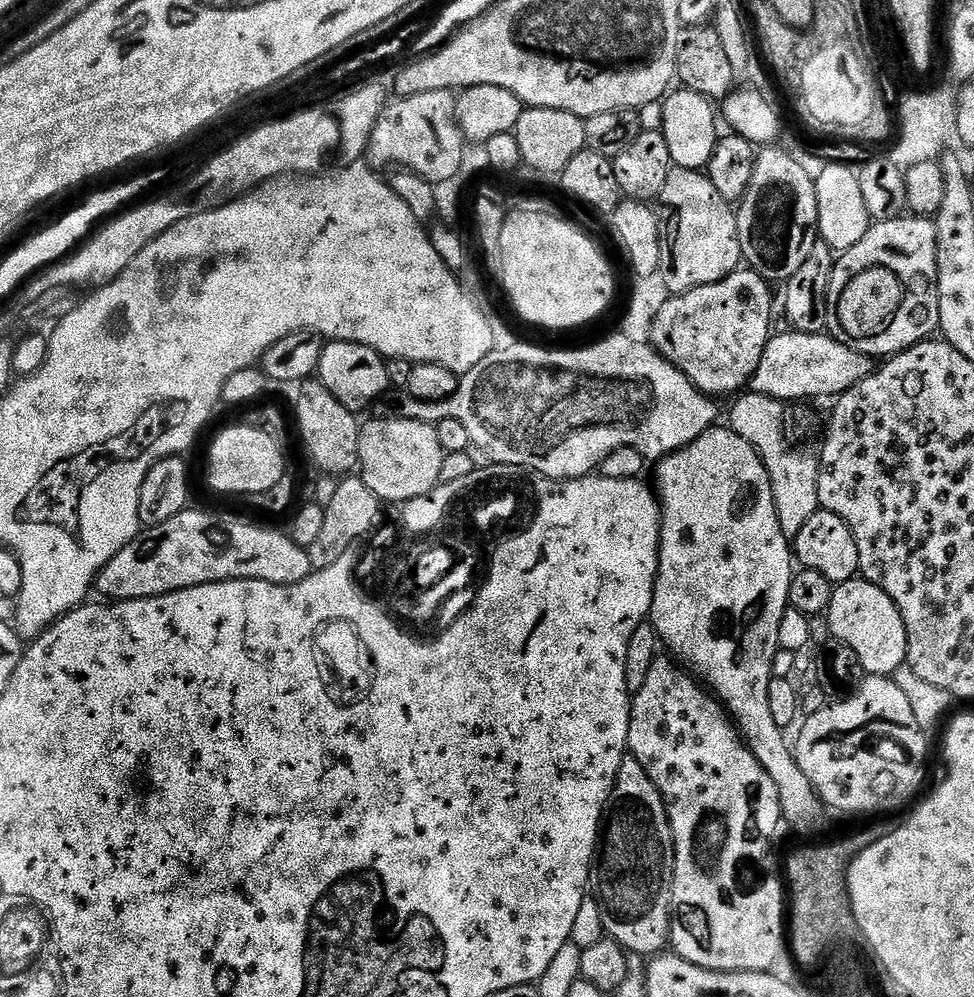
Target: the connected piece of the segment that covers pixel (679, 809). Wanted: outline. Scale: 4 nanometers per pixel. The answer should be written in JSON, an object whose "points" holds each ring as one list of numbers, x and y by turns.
{"points":[[664,654,657,655,656,661,650,666,650,674,646,674,646,682,642,690,638,690,631,697,630,703,632,717,628,727,628,752,638,762,642,762,642,770,646,770,646,774,650,774,650,782,658,786,664,804,668,808,668,821,672,827,672,837,676,847,672,879,671,951,686,958,686,962,694,962,694,966,702,966,706,970,715,972,772,972,775,964,780,960,780,955,786,952,786,884,782,879,781,865,780,868,776,865,776,852,772,849,772,835,775,834,776,827,781,827,782,824,778,786,774,786,770,774,762,770,758,758,754,758,754,754,746,747,735,723,724,711,724,705,705,691,675,659]]}

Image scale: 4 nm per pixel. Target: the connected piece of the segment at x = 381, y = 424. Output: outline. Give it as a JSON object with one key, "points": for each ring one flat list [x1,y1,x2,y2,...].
{"points":[[369,420,369,424,365,423,360,429,358,472,380,501,393,500,396,506,400,506,440,483,446,453,442,450,442,442,438,442,433,425,413,420]]}

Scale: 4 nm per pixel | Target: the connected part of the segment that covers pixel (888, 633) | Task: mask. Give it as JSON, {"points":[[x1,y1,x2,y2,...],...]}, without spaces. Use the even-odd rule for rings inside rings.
{"points":[[857,578,835,585,826,619,829,633,854,649,868,676,891,677,896,674,892,672,905,667,908,643,902,614,898,614,898,606,894,606,892,599,869,580]]}

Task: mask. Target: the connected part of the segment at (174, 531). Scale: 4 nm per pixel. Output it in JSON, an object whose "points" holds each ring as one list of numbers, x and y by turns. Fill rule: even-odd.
{"points":[[216,512,178,513,170,522,156,528,141,531,135,540,131,540,124,549,100,571,94,585,101,597,112,602,122,600,145,600,151,596,165,596,178,590,186,590,203,584,217,584,223,580,261,580,267,584,297,584,312,575,314,569,308,549,298,546,291,535,275,532,272,528,259,528,256,524,247,524,244,520,235,520,232,516,219,516]]}

